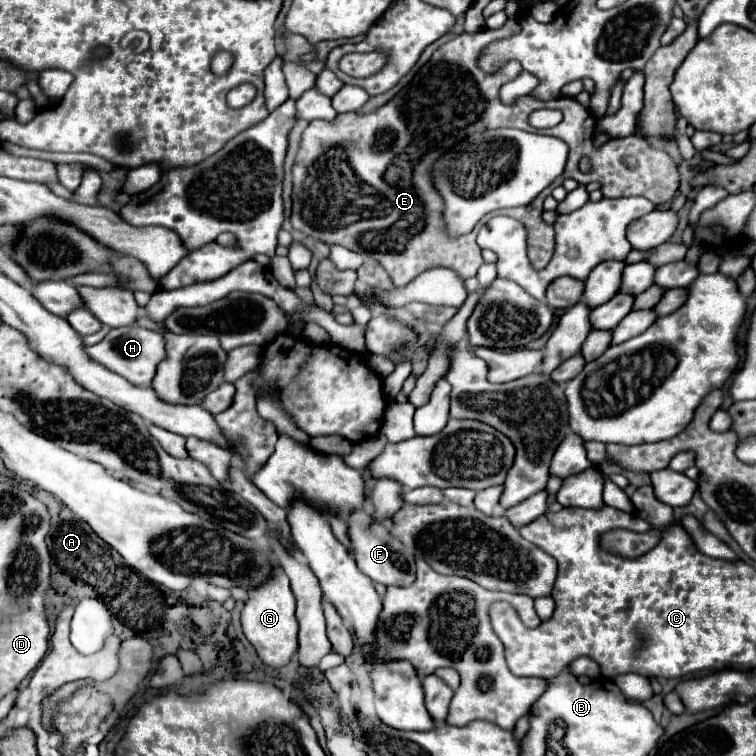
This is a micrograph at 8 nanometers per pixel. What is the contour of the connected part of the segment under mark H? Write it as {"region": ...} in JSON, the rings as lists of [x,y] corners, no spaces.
{"region":[[[138,323],[130,325],[130,327],[118,327],[118,329],[110,329],[110,333],[96,345],[86,347],[86,353],[102,363],[104,367],[112,369],[114,373],[122,375],[124,379],[128,379],[132,385],[140,385],[140,387],[152,387],[152,379],[156,375],[156,367],[160,365],[160,361],[166,359],[166,349],[164,349],[164,337],[158,331],[140,327]]]}

